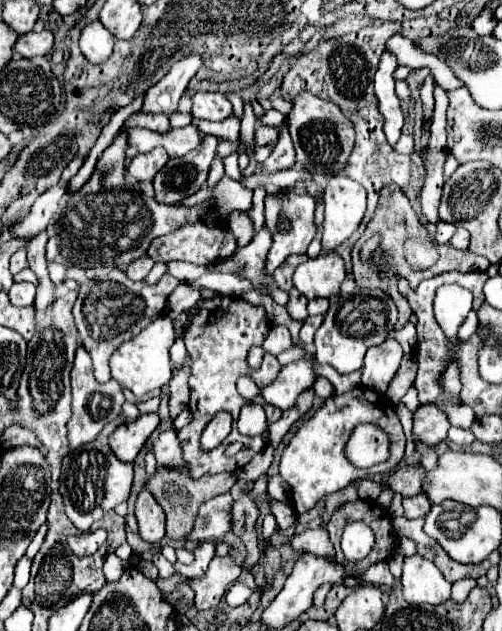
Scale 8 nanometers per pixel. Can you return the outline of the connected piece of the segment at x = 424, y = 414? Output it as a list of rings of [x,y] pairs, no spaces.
[[[434,404],[418,406],[412,420],[414,420],[412,432],[414,432],[416,440],[422,440],[426,444],[438,444],[438,442],[446,440],[450,422],[448,422],[446,414],[440,412]]]

